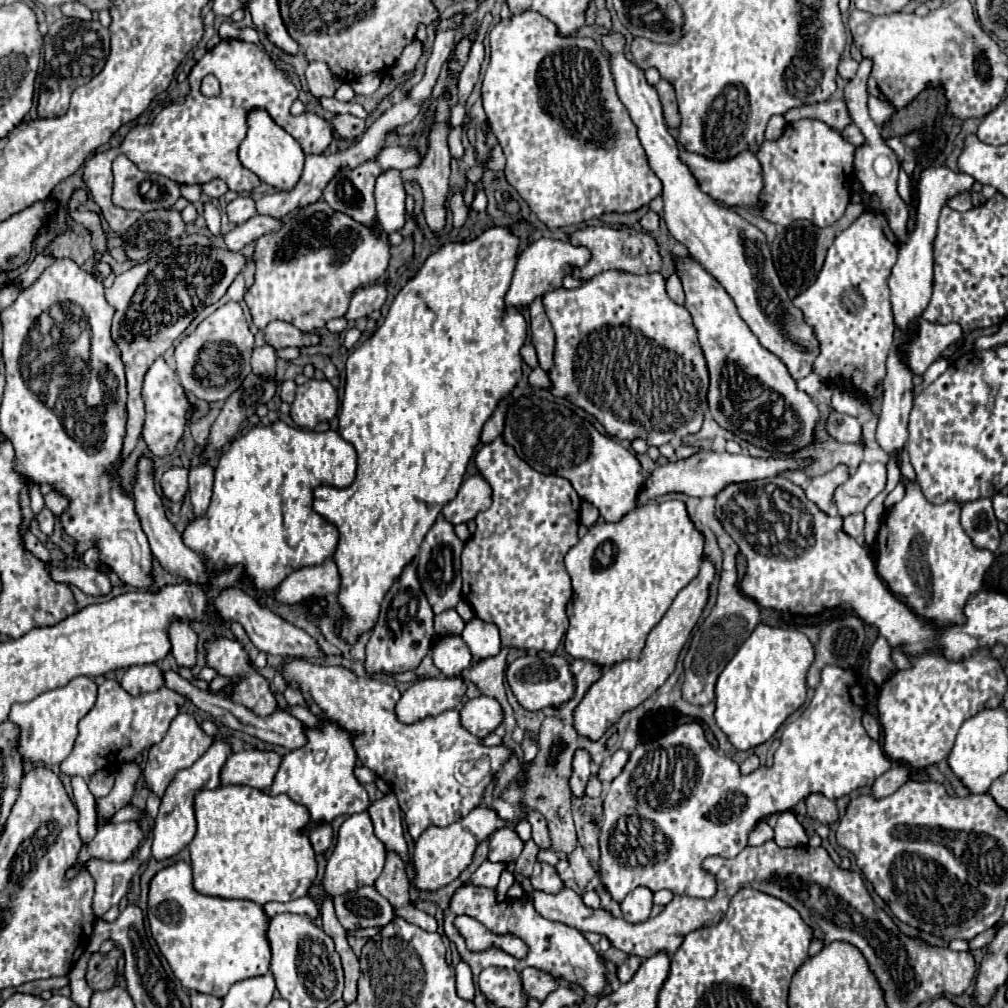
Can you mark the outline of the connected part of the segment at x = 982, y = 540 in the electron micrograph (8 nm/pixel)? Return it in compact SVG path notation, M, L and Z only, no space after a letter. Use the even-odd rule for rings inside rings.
M980 498L974 502L962 504L962 516L960 516L964 532L970 536L972 544L982 550L994 552L1000 544L1000 532L996 530L996 520L992 512L992 500L990 498ZM966 510L976 510L976 512L966 512Z

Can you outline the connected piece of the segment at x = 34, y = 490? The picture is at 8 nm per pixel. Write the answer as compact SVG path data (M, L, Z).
M30 484L30 508L34 514L38 514L43 508L45 508L45 499L38 484Z

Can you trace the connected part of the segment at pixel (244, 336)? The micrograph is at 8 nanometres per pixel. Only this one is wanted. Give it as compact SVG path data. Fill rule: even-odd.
M228 302L210 314L198 328L186 336L174 352L176 374L182 388L200 400L226 400L250 374L250 354L254 350L254 334L248 330L244 312L238 302Z

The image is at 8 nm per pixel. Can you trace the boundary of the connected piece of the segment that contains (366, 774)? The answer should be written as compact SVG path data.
M356 766L354 768L354 776L356 776L356 780L360 784L368 784L368 782L374 782L376 780L376 774L370 768L366 768L366 766Z

